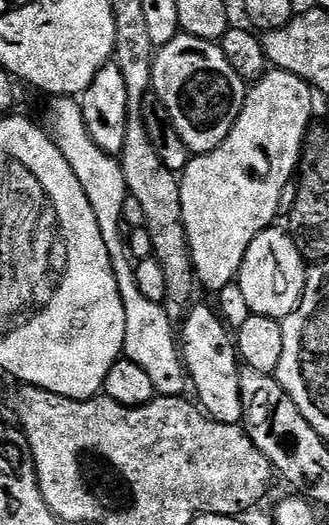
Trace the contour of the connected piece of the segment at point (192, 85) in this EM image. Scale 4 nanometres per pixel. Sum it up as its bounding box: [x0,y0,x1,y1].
[151,33,247,155]

